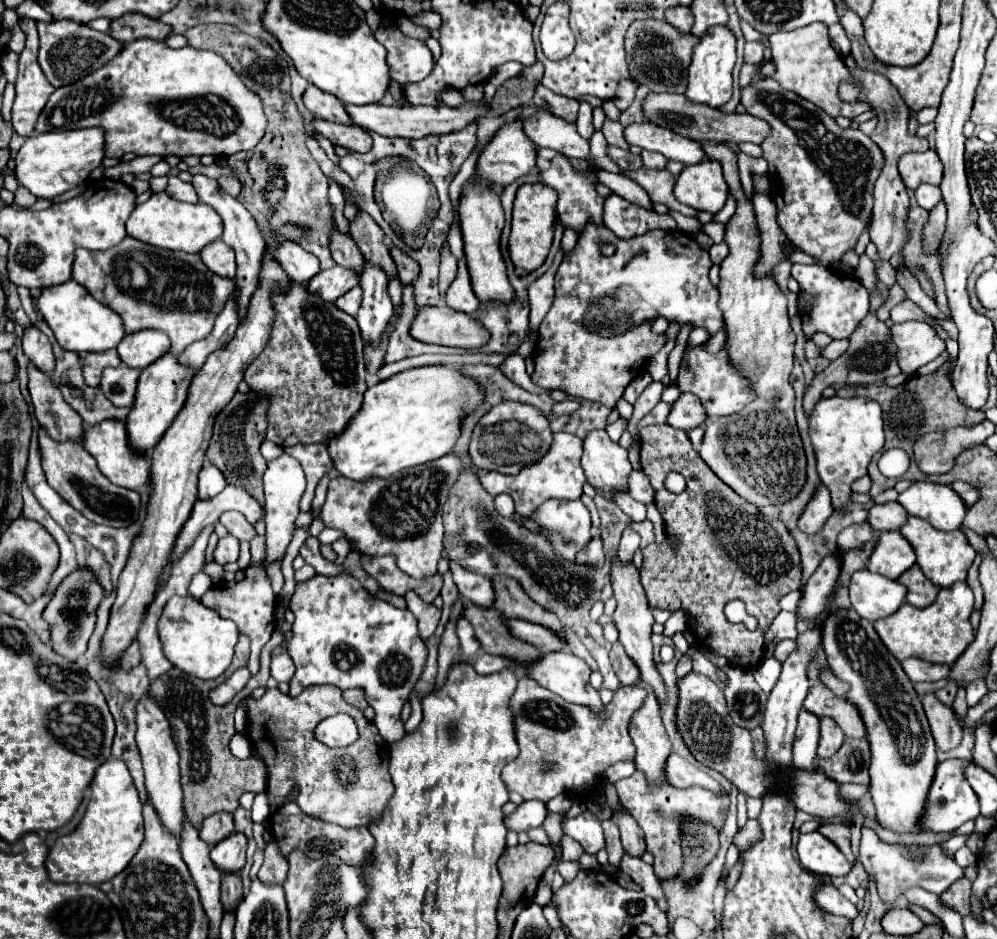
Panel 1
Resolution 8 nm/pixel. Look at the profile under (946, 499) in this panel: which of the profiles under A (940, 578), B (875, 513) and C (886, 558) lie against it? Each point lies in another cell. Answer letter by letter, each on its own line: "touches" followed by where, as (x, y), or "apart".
A: touches (932, 524)
B: touches (904, 508)
C: apart

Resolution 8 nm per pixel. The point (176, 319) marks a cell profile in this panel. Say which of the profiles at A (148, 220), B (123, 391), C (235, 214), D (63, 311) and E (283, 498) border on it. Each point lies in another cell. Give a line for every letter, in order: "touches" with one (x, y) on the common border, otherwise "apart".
A: touches (162, 247)
B: apart
C: touches (235, 285)
D: touches (101, 302)
E: apart

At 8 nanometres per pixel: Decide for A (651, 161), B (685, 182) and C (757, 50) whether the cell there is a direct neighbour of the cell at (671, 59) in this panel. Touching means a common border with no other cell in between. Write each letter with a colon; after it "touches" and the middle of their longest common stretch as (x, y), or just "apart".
A: apart
B: apart
C: apart

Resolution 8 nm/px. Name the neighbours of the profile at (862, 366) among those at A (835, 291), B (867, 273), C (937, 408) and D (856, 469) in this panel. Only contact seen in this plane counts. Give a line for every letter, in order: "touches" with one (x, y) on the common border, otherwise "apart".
A: touches (863, 318)
B: touches (875, 288)
C: touches (865, 384)
D: touches (814, 406)

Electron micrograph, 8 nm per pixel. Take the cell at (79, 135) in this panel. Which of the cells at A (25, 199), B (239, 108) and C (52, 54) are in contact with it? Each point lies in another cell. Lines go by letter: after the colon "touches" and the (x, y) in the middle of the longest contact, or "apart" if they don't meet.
A: touches (29, 192)
B: touches (80, 128)
C: apart

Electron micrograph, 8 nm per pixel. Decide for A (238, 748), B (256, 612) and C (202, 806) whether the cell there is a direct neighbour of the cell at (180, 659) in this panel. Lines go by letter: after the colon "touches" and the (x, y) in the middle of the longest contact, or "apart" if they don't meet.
A: apart
B: touches (219, 614)
C: touches (193, 675)

